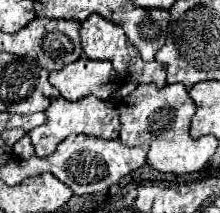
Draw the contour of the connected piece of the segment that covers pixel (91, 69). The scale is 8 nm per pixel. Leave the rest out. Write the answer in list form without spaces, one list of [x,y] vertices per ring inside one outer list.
[[[82,56],[62,70],[52,70],[50,84],[58,88],[60,96],[66,100],[78,100],[90,94],[100,100],[112,100],[116,88],[122,86],[122,80],[108,60],[96,62]]]

